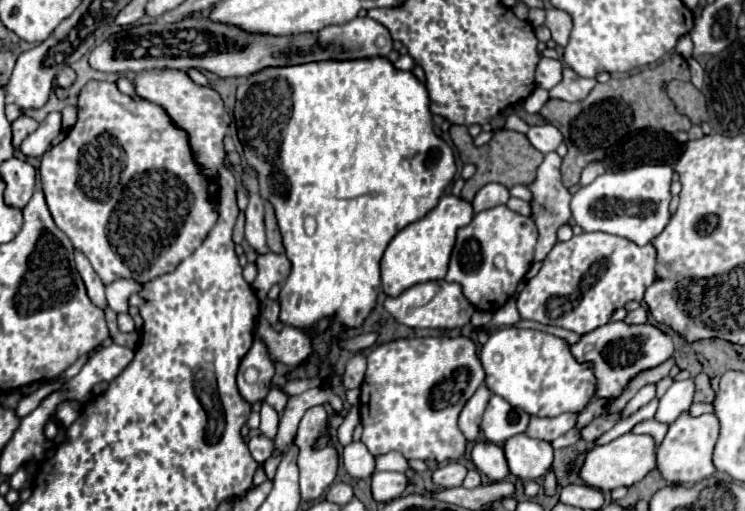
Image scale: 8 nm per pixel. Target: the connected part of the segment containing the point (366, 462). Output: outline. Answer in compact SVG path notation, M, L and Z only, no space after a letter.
M352 442L342 452L342 464L354 478L368 478L374 472L374 456L362 442Z

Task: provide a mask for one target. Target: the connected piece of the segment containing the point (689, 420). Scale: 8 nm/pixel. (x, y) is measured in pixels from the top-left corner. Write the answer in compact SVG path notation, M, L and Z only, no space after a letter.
M684 412L676 422L670 424L666 438L658 446L658 470L662 472L662 478L672 484L682 482L700 482L716 472L712 464L712 450L718 438L718 418L714 414L702 414L698 418L688 416Z

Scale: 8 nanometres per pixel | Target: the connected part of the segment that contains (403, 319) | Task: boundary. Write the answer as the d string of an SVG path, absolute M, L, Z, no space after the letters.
M422 282L414 284L412 288L404 290L396 298L386 298L384 308L394 316L396 322L410 326L410 328L462 328L470 322L474 314L474 306L464 298L460 284L450 284L450 282Z

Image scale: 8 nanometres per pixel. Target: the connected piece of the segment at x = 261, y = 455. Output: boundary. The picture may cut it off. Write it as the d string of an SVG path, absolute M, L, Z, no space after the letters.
M258 434L258 436L250 438L250 442L248 442L248 448L250 448L250 452L252 452L254 460L258 460L258 462L264 462L264 460L267 460L271 456L274 450L274 442L273 440L262 436L262 434Z

